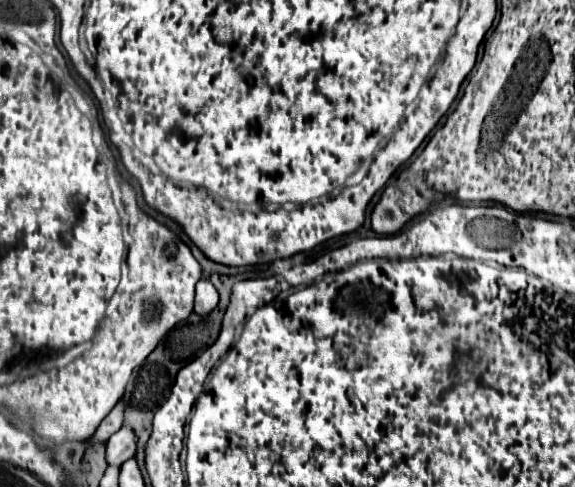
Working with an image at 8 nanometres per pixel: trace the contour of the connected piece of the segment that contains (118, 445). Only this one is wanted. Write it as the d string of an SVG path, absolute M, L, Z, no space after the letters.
M123 425L107 441L107 463L123 465L127 459L131 459L135 455L133 445L137 445L137 437L135 437L135 433L131 433L131 429L127 429L127 425Z

